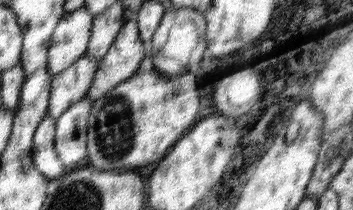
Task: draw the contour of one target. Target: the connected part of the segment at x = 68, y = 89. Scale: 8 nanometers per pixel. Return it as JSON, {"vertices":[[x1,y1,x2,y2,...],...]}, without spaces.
{"vertices":[[84,56,84,60,54,74,46,116,56,120,72,104,86,97,98,68,99,62,94,57]]}

